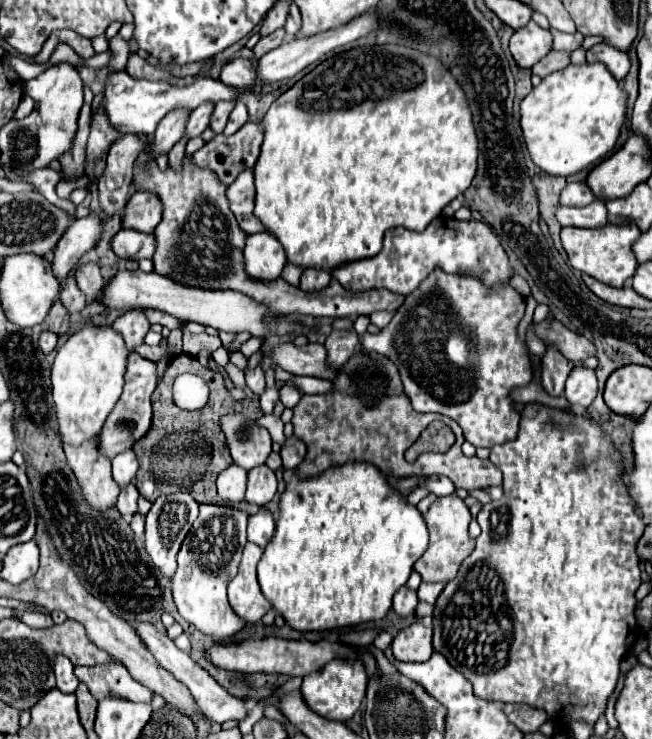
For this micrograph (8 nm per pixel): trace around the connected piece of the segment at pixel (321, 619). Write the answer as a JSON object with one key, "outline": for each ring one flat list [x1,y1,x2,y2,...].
{"outline":[[346,462,342,466,332,466,318,476,304,478,304,480,296,474,296,470,286,470,284,482,286,482,286,490,282,492,280,502,278,502,280,518,276,520,276,532,274,532,272,540,268,542,268,546,264,548,264,554,258,562,258,582,260,582,264,596,274,604,274,610,278,614,282,614,284,620,296,630,332,630,332,628,344,628,344,626,356,626,362,622,382,620,392,606,394,592,408,582,414,562,428,548,428,528,426,528,422,512,416,506,408,504,406,496,398,494,394,490,394,486,388,484,386,476,368,462]]}

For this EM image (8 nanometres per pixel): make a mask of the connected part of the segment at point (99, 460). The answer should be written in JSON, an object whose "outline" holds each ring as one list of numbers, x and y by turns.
{"outline":[[94,436,94,440,88,440,86,444,80,444,78,448,64,444,64,452,70,468,78,476,84,498,96,510,108,510,110,506,114,506,120,488,112,478,110,458,98,452,98,436]]}

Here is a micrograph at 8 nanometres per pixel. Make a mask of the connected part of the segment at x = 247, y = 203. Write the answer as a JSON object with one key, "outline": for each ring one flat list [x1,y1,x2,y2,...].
{"outline":[[244,170,230,186,228,186,230,208,246,234,264,232,264,224,252,214,254,210,254,172]]}

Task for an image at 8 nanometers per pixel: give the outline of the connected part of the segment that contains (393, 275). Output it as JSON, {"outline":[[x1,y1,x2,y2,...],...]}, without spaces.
{"outline":[[448,216,434,218,426,230,414,232,408,228,390,228,384,236,384,246,378,256,370,260,354,260,354,264,346,264,346,268,338,268,334,278,346,288,354,292,386,288,396,294,410,294,418,288,418,284,434,272,434,268,442,268,450,274,468,274,480,276,486,286,494,286,496,282,508,282,512,276,512,266,508,256,492,232,492,228,478,220,456,220]]}

